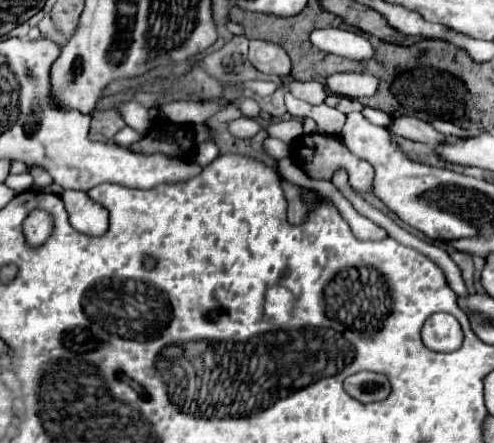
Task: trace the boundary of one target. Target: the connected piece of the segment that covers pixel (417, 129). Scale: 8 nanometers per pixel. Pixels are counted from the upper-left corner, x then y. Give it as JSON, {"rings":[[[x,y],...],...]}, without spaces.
{"rings":[[[399,116],[399,118],[391,118],[389,122],[389,132],[407,138],[407,140],[415,140],[415,142],[423,142],[423,144],[431,144],[435,146],[437,142],[447,140],[447,136],[435,132],[431,128],[431,124],[419,120],[419,118],[411,118],[411,116]]]}

